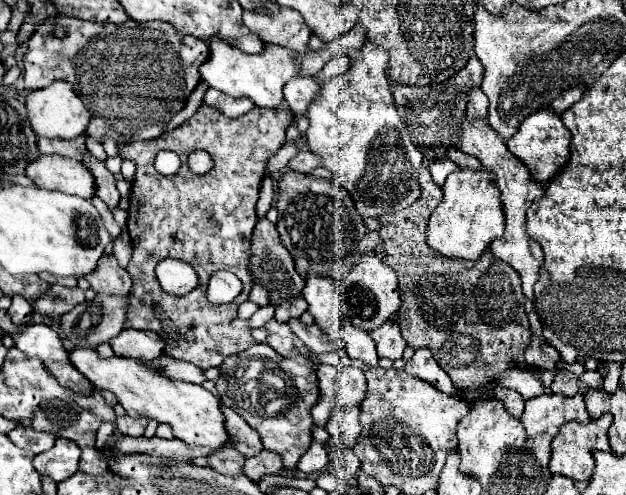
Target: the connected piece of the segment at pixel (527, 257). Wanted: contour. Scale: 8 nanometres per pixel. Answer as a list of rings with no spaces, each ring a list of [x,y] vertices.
[[[464,118],[462,134],[456,140],[456,148],[460,148],[464,154],[476,156],[482,162],[482,166],[494,174],[494,184],[500,190],[500,202],[502,202],[504,216],[506,216],[506,230],[500,236],[500,240],[494,240],[488,246],[488,250],[498,260],[508,262],[520,274],[524,296],[534,302],[532,288],[540,278],[540,268],[542,268],[544,256],[542,256],[542,248],[530,236],[526,236],[526,212],[532,206],[532,202],[544,194],[544,188],[530,178],[528,168],[524,168],[524,164],[520,164],[520,160],[516,160],[516,156],[512,156],[508,152],[504,140],[500,140],[496,136],[496,132],[492,132],[492,128],[488,128],[488,122],[470,122],[468,118]]]

